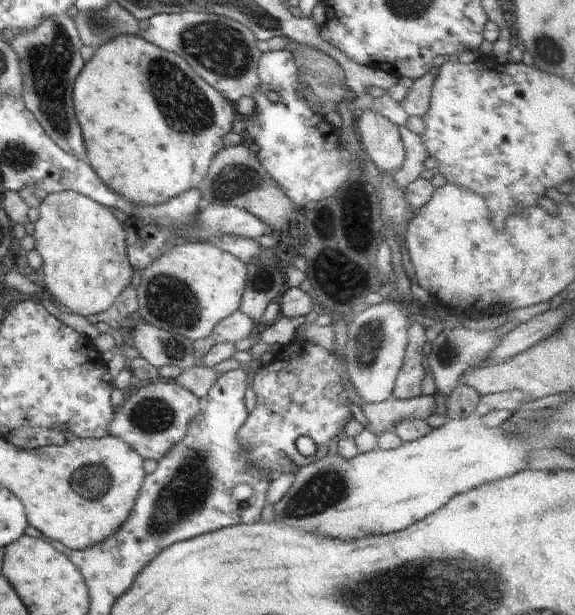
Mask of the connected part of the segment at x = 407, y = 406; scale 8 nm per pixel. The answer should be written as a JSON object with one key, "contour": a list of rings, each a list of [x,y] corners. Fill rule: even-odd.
{"contour":[[[420,395],[411,399],[389,399],[379,403],[361,404],[361,410],[367,418],[367,430],[379,438],[383,432],[393,433],[395,426],[403,420],[426,419],[436,412],[434,395]]]}

